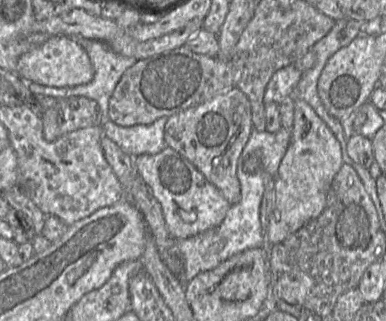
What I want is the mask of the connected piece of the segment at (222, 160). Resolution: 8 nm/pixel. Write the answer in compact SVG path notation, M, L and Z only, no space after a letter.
M237 86L219 94L214 101L206 101L185 111L168 117L164 126L166 145L184 156L193 166L214 185L231 206L241 200L241 187L237 176L239 158L250 138L253 129L252 108L248 97Z

